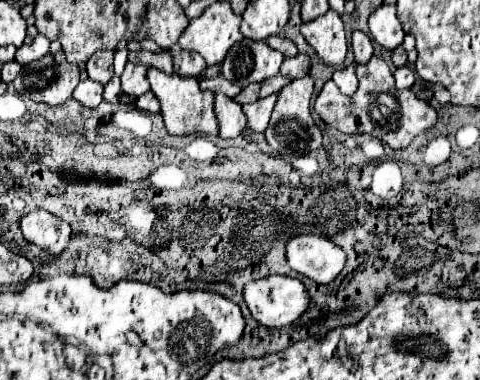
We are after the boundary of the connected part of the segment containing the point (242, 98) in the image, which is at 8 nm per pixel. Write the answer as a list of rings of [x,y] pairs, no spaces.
[[[249,84],[247,88],[243,88],[239,92],[239,96],[235,96],[235,100],[239,100],[239,104],[249,104],[255,102],[259,98],[259,84]]]

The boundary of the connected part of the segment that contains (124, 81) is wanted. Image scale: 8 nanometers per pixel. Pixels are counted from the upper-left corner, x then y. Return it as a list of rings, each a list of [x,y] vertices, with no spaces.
[[[127,62],[125,72],[121,74],[121,88],[125,94],[137,98],[143,92],[149,90],[149,80],[147,80],[147,66],[143,64],[131,64]]]

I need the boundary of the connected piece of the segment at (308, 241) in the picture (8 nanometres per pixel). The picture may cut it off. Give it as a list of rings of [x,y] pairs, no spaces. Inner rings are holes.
[[[301,234],[287,244],[287,262],[295,272],[317,284],[331,284],[343,270],[347,254],[329,238]]]

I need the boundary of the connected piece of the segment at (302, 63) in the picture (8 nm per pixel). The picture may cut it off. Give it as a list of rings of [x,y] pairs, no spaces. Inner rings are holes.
[[[297,54],[293,58],[285,58],[281,64],[281,74],[289,78],[303,78],[309,74],[311,58],[307,54]]]

